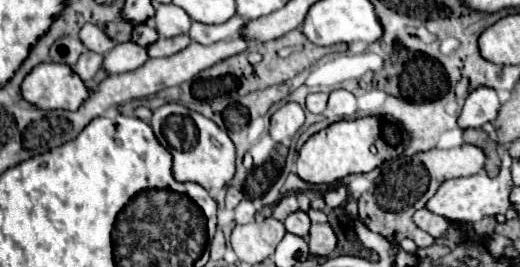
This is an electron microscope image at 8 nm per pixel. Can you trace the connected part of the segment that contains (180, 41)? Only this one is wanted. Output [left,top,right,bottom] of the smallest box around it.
[148,34,190,58]

